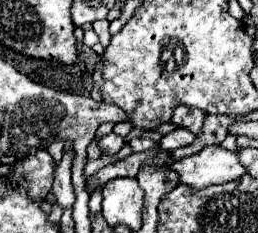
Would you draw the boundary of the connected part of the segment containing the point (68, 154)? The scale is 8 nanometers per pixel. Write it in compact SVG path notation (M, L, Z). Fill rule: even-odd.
M65 140L63 157L55 170L51 190L61 208L71 208L73 202L75 202L75 194L73 194L71 182L71 160L73 160L74 156L73 142Z

